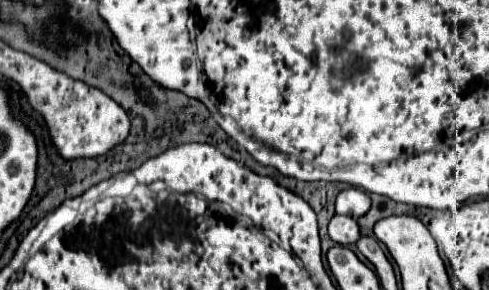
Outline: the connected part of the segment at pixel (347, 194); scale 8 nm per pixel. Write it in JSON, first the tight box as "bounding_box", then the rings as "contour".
{"bounding_box":[335,187,371,219],"contour":[[[349,187],[349,189],[343,189],[337,195],[335,205],[337,205],[337,213],[339,215],[349,215],[353,219],[359,219],[369,211],[371,199],[369,199],[369,195],[365,191]]]}

